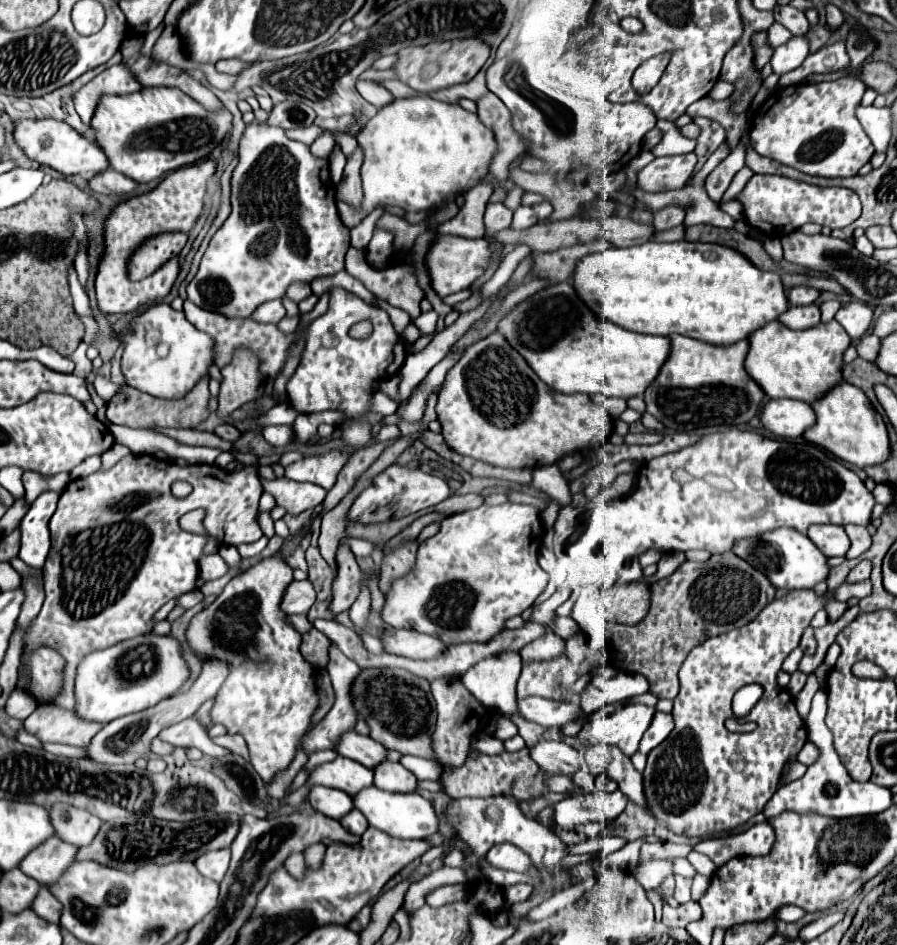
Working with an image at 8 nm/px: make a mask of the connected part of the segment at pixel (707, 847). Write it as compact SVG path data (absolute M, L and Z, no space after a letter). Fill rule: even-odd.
M758 823L758 825L752 825L744 833L702 839L700 843L694 845L694 851L704 853L706 857L710 857L716 863L716 867L722 867L732 857L766 855L766 853L770 853L772 843L774 843L772 827L768 823Z

